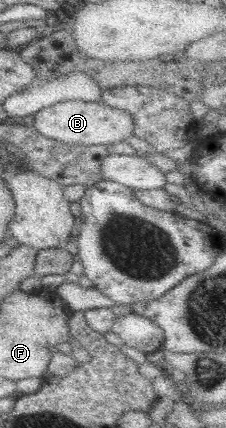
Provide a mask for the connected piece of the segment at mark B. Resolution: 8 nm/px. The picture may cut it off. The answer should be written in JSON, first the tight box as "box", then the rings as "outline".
{"box":[33,100,133,147],"outline":[[[63,100],[41,108],[33,114],[33,129],[45,136],[68,145],[105,145],[111,147],[115,143],[125,141],[133,135],[133,118],[118,108],[108,108],[100,102],[84,102],[81,100]]]}

